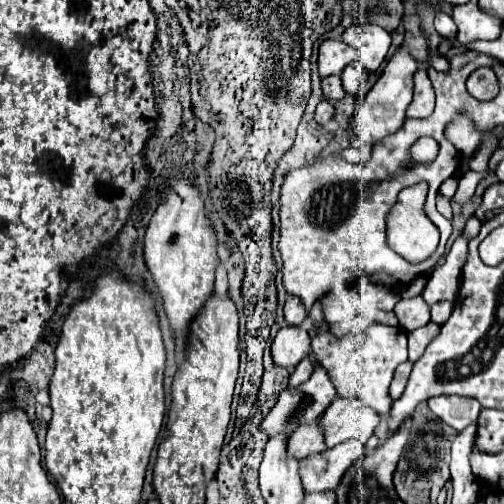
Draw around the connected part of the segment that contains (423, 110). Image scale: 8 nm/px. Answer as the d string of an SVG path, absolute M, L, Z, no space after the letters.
M423 67L417 69L413 81L415 81L415 93L413 93L413 101L407 109L407 117L417 117L417 119L429 117L435 107L435 91L427 77L427 69L423 69Z

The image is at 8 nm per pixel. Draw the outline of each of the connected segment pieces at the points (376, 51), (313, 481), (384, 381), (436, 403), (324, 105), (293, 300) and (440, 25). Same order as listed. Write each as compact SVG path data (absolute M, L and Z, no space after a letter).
M371 23L351 25L349 29L345 29L341 39L357 51L359 61L369 71L379 69L379 65L383 63L389 47L391 47L391 35L383 27L371 25Z
M345 441L333 449L315 453L313 457L301 459L301 481L303 489L309 493L335 489L343 473L363 455L363 445L359 441Z
M371 323L363 335L343 339L343 351L347 359L349 379L345 379L349 395L361 399L365 405L379 411L381 417L387 417L391 411L391 395L389 383L393 379L393 371L397 365L407 361L407 333L399 327L387 327L379 323Z
M439 395L427 401L431 411L437 413L439 419L443 419L447 425L455 427L457 431L463 431L467 425L477 423L481 405L477 399L461 397L461 395Z
M323 99L323 101L317 105L317 111L315 111L315 121L317 121L319 125L327 125L327 123L333 119L333 113L335 113L333 105L331 105L327 99Z
M289 297L285 303L285 321L287 325L301 325L307 317L305 305L301 305L299 297Z
M437 11L437 15L435 15L435 29L437 29L437 33L443 35L445 39L451 39L451 41L455 39L457 27L455 27L451 15L447 15L447 13L443 13L443 11Z

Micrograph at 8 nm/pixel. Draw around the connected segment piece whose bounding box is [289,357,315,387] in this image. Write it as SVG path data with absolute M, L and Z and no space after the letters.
M303 357L303 361L295 367L295 371L289 377L289 387L297 387L297 385L305 383L313 375L313 369L315 369L315 365L311 363L311 359Z

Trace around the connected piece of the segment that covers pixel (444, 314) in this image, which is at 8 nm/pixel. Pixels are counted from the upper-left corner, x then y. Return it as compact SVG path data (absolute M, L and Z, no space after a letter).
M439 301L435 305L431 305L431 321L441 325L453 311L453 303L451 301Z

